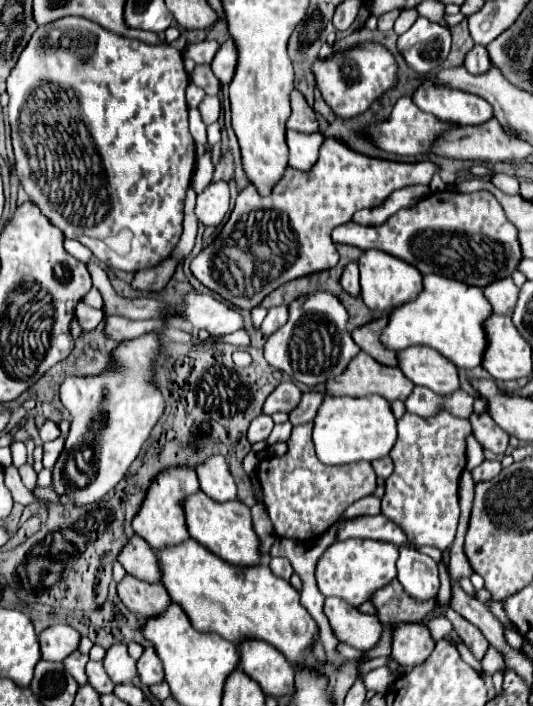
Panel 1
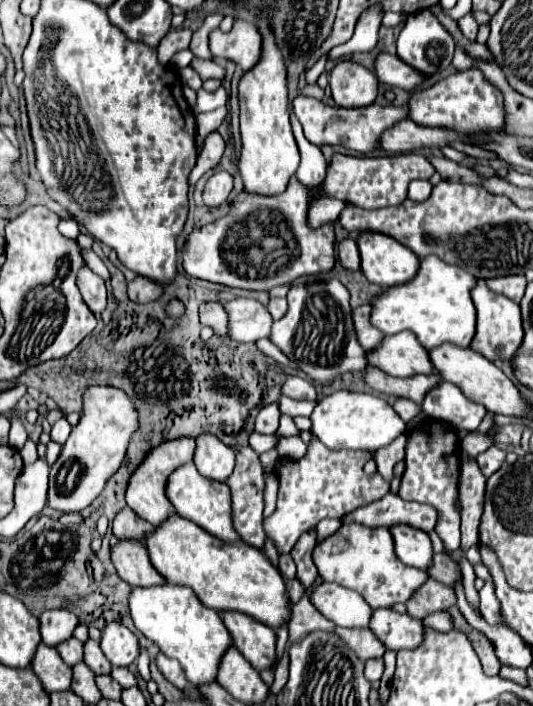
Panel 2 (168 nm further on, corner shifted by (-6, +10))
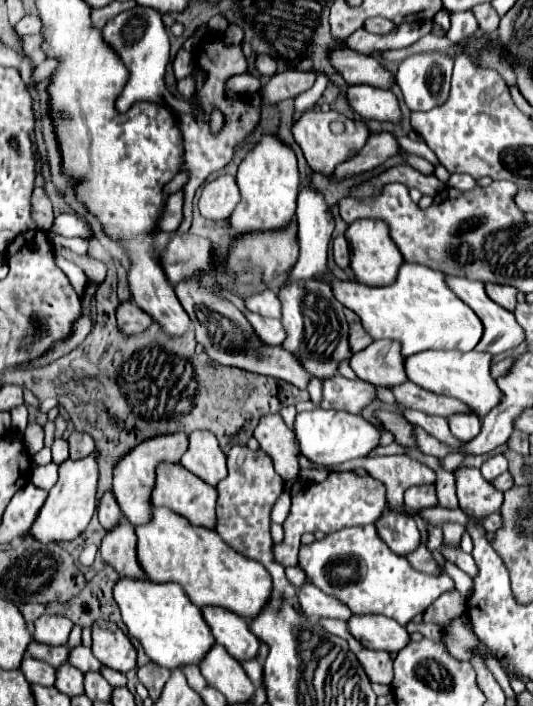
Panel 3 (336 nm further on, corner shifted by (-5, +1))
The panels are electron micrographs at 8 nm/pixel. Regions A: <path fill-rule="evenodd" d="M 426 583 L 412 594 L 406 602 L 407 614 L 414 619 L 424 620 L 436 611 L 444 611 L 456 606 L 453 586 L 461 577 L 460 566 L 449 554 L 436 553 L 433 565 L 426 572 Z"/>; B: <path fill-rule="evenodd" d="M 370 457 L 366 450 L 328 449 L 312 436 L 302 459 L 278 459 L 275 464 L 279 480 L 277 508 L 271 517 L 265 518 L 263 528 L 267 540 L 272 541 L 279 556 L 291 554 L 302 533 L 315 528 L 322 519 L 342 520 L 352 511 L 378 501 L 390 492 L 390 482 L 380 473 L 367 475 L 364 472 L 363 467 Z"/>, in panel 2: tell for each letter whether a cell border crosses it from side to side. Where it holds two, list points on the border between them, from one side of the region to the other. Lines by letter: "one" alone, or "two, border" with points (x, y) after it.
A: two, border (428, 577), (440, 581), (452, 587)
B: one

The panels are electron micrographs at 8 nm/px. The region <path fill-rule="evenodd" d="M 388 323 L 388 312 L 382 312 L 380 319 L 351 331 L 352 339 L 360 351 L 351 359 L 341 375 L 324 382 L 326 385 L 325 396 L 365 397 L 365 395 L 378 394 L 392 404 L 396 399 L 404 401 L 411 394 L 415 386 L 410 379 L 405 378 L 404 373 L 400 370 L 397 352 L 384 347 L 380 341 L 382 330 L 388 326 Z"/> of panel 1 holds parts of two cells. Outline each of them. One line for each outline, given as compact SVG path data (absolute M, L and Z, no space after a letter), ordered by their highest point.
M382 312L380 319L367 323L367 325L363 325L363 327L355 329L355 331L351 331L351 335L356 346L364 351L365 354L376 359L378 363L387 365L387 367L399 367L397 352L384 347L380 341L382 330L388 326L388 323L388 312Z
M362 350L351 359L348 367L341 375L328 379L327 382L324 382L324 385L326 385L325 396L365 397L365 395L378 394L385 397L391 404L396 399L404 401L415 387L410 379L405 378L399 367L382 365Z

